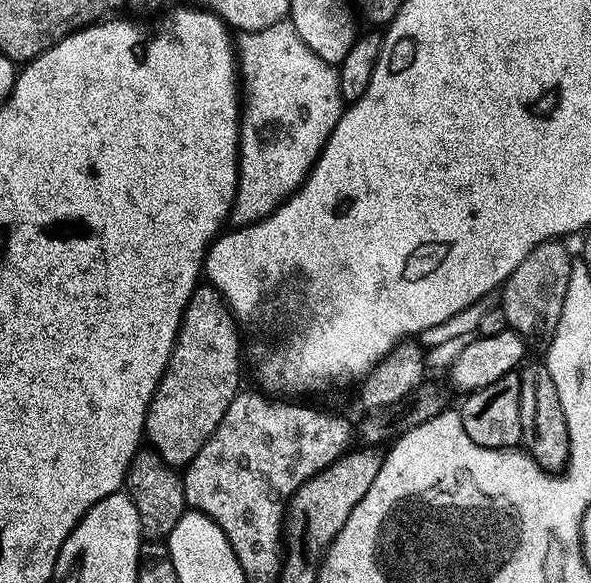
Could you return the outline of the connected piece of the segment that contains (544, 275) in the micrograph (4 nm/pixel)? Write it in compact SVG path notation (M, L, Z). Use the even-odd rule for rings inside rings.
M547 240L534 246L534 250L530 250L530 254L526 254L526 258L522 258L518 270L514 270L514 274L510 274L510 278L504 281L499 289L498 307L505 311L509 329L519 332L525 338L533 336L536 340L547 341L556 331L558 322L562 318L562 306L568 301L570 270L574 259L573 253L568 253L568 248L564 244L567 243L560 240Z

